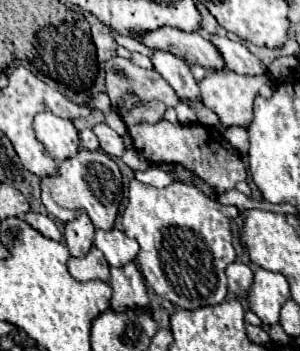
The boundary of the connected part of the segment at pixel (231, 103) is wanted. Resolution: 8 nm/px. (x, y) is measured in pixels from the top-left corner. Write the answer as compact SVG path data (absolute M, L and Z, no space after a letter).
M220 70L220 72L210 72L206 78L200 82L200 92L202 92L202 104L210 108L214 114L218 114L222 126L250 126L252 120L252 102L260 94L264 98L270 98L274 92L274 84L268 76L240 76L232 70Z

